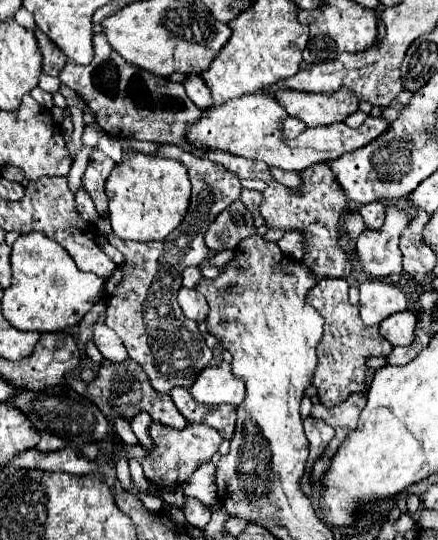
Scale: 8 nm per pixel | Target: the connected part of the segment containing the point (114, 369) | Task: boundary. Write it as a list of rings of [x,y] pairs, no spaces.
[[[130,357],[120,363],[102,359],[102,363],[98,367],[98,377],[92,383],[86,383],[86,397],[92,399],[92,403],[96,403],[100,407],[100,411],[108,417],[110,423],[114,423],[116,415],[124,417],[126,421],[132,421],[134,415],[138,415],[140,411],[146,411],[146,413],[150,413],[154,423],[162,423],[162,425],[168,425],[174,429],[186,427],[186,419],[180,415],[180,411],[172,403],[172,397],[158,393],[150,385],[150,379],[144,373],[144,369]]]

